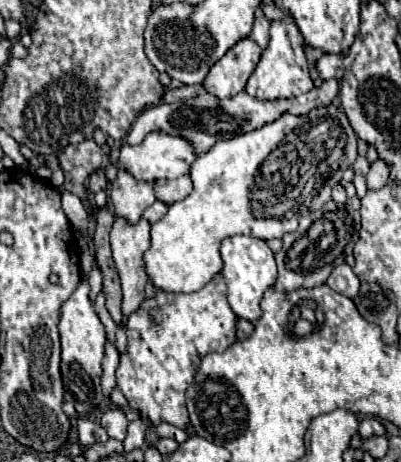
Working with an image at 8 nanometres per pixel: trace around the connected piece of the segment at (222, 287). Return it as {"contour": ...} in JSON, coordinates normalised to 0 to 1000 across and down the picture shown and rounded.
{"contour":[[[544,591],[519,617],[489,634],[414,634],[389,626],[384,647],[364,647],[344,673],[319,686],[314,699],[319,764],[299,773],[299,794],[289,803],[289,833],[319,864],[319,877],[349,890],[374,916],[394,920],[404,911],[459,924],[469,916],[469,890],[459,872],[459,846],[484,820],[499,777],[519,764],[554,764],[589,738],[589,682],[564,652],[564,613]]]}

